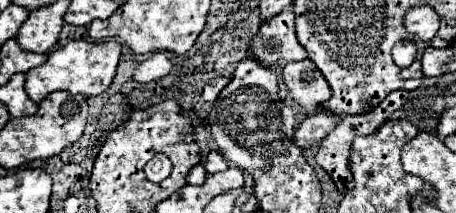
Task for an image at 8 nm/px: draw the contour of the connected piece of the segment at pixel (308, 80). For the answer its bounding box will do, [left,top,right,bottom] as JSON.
[282,58,332,116]

